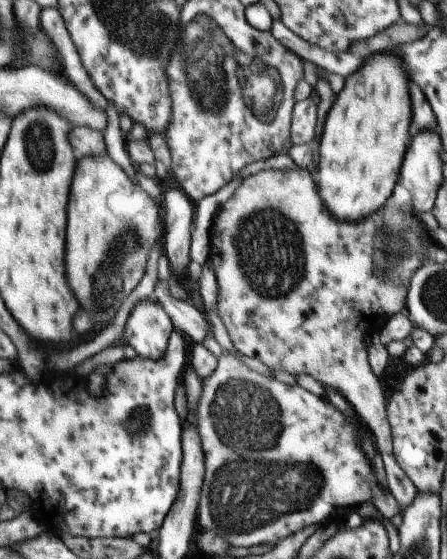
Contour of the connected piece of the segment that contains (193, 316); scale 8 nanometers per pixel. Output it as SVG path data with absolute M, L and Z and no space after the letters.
M156 281L152 293L158 304L164 309L164 313L171 320L173 329L182 331L182 334L188 334L196 344L208 335L208 325L204 313L200 313L188 303L188 301L178 301L170 295L168 283L166 281Z

